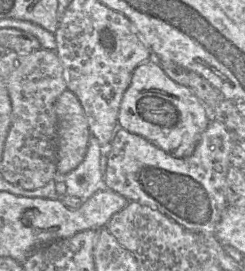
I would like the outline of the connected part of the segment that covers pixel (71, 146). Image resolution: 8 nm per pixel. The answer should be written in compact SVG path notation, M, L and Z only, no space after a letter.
M65 90L58 98L57 115L57 173L67 174L84 159L91 132L77 96Z

